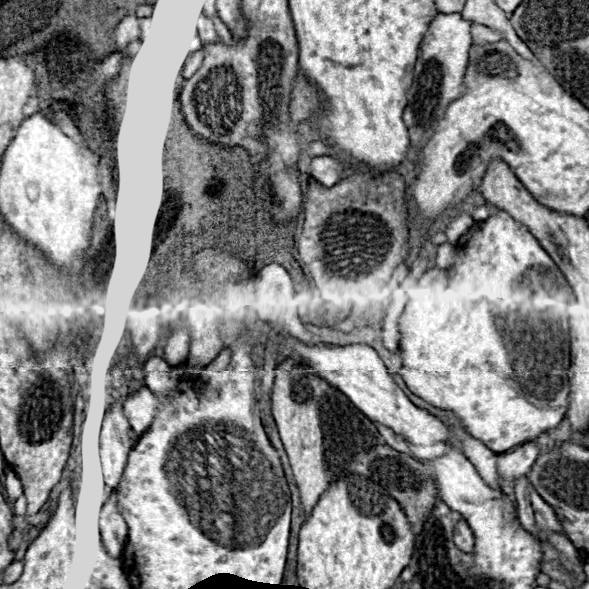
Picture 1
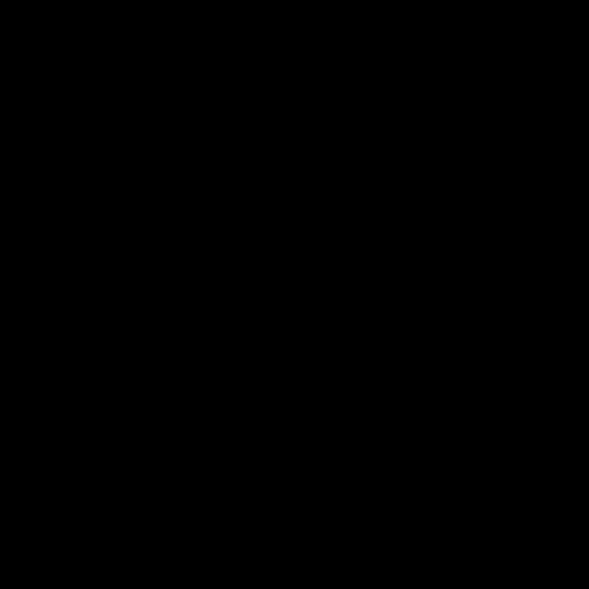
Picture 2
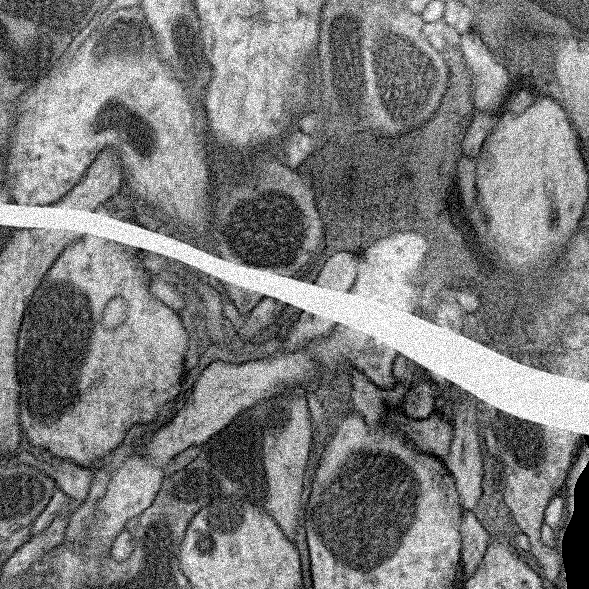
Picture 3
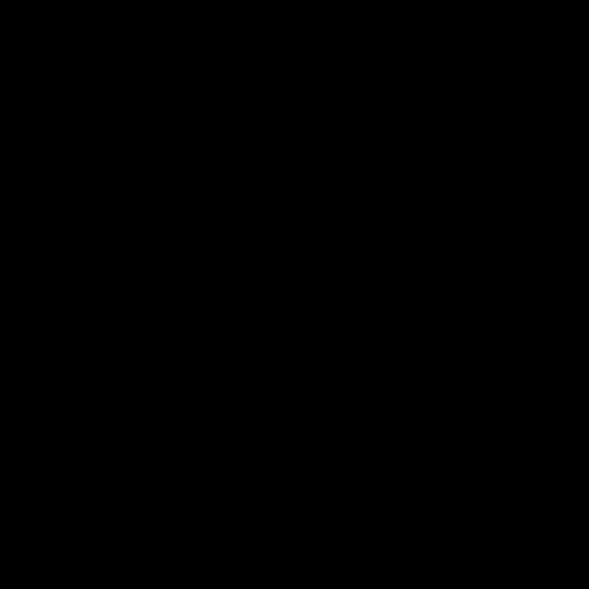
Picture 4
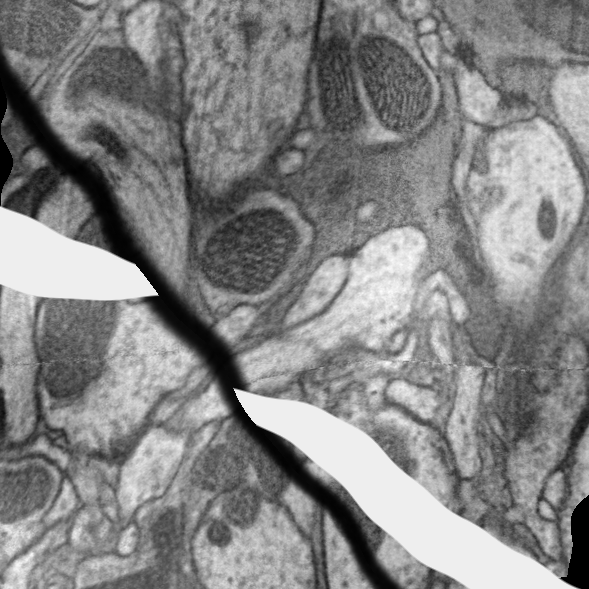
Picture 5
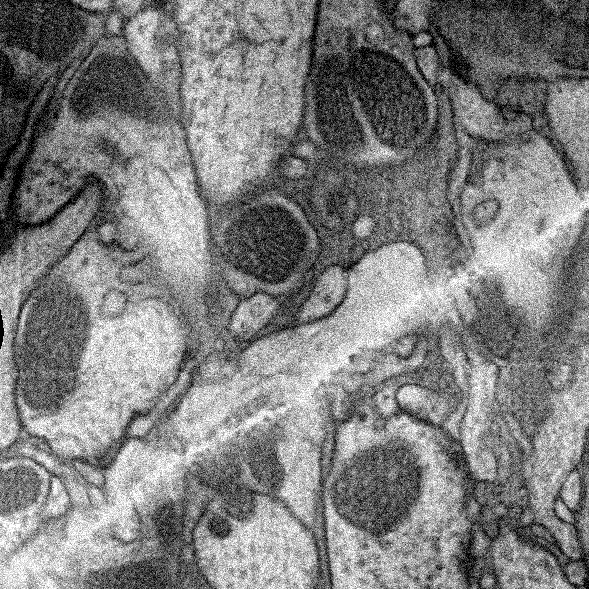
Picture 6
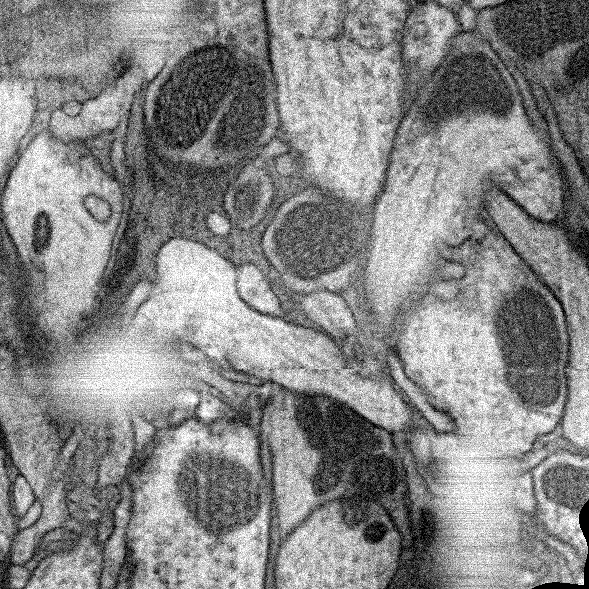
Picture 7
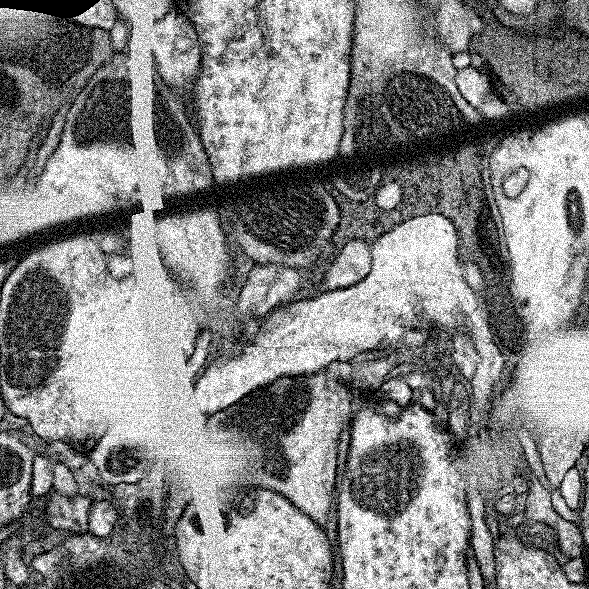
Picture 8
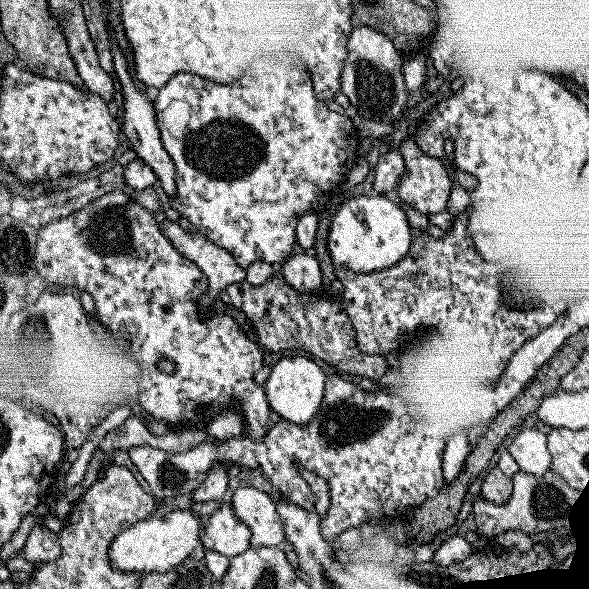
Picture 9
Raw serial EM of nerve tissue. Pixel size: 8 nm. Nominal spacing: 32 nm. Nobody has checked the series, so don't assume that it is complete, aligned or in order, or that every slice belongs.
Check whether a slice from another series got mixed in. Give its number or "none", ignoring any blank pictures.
9

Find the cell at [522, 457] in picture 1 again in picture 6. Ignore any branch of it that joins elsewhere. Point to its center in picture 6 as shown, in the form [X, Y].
[78, 494]

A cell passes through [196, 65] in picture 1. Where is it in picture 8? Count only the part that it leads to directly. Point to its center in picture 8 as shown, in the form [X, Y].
[474, 87]

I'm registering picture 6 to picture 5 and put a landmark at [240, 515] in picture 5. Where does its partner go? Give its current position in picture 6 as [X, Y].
[237, 508]

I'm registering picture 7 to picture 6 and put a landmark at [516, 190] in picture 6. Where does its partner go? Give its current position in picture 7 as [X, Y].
[66, 186]

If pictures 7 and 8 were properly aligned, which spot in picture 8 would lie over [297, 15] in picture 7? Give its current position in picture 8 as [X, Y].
[315, 34]

